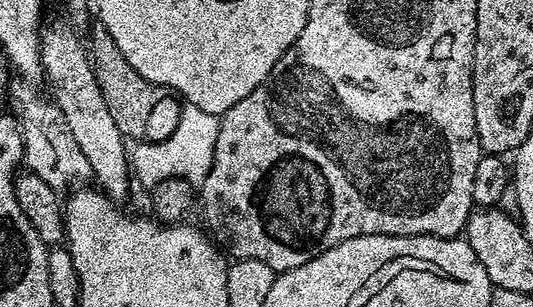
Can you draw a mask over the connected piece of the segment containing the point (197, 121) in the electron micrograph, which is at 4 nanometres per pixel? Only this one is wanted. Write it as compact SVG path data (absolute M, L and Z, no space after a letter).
M185 103L182 108L173 132L166 139L161 139L158 143L141 141L134 146L137 148L132 148L132 174L136 182L138 179L146 189L157 187L165 179L186 179L189 183L200 185L211 169L215 157L215 141L219 137L220 118L211 113L203 113L203 109L190 103Z

